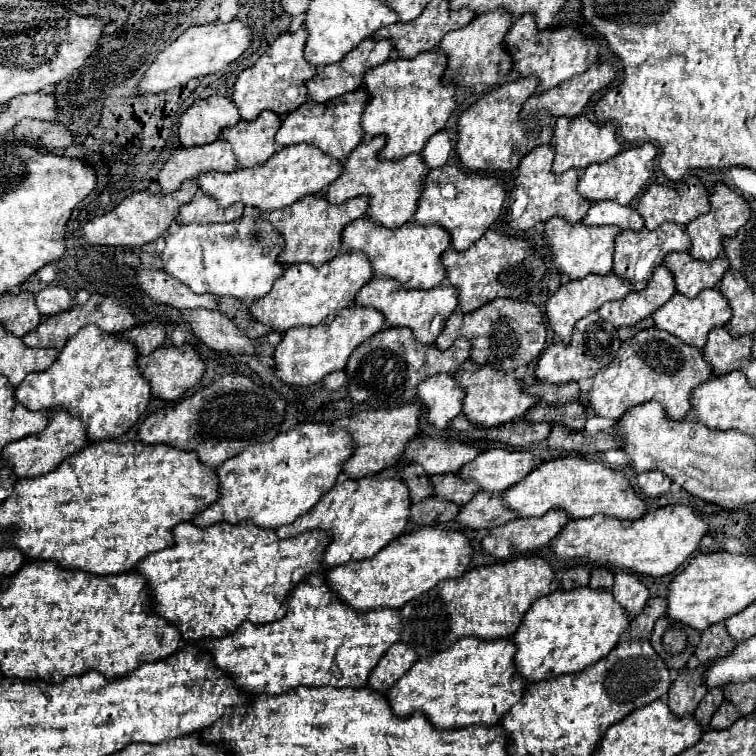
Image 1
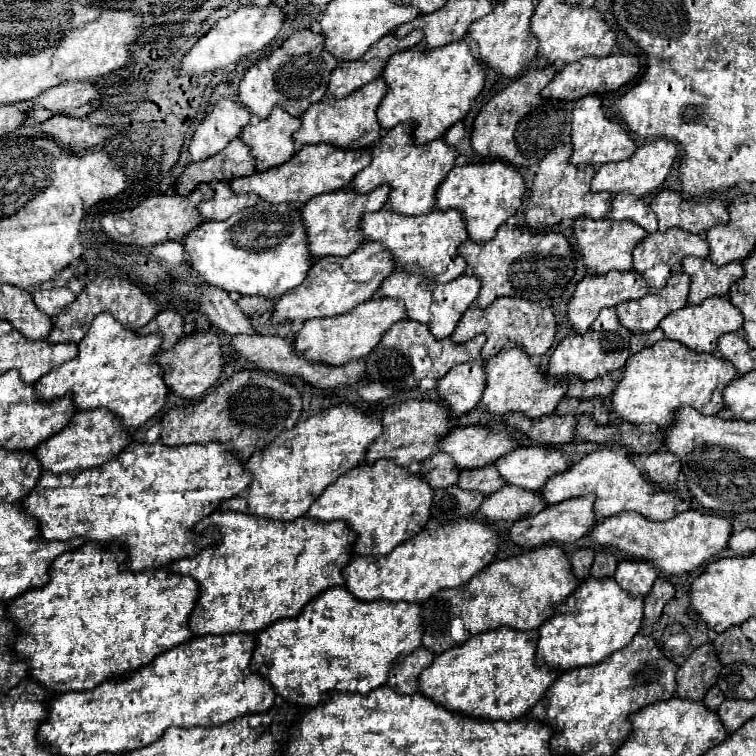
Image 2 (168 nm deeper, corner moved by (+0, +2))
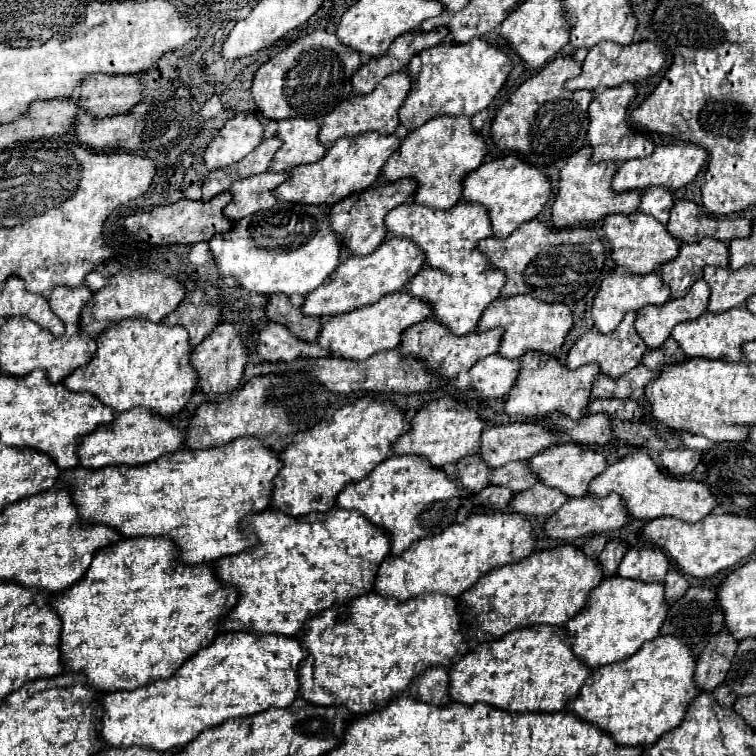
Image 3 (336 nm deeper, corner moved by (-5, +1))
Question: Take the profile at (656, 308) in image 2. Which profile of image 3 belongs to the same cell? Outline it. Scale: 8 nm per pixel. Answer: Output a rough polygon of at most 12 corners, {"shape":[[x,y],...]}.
{"shape":[[696,281],[682,299],[636,313],[648,349],[660,349],[678,323],[708,307],[708,283]]}

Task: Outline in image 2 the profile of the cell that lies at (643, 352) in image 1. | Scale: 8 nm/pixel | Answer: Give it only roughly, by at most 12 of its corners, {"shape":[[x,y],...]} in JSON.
{"shape":[[663,338],[627,358],[611,412],[669,424],[723,410],[721,356]]}

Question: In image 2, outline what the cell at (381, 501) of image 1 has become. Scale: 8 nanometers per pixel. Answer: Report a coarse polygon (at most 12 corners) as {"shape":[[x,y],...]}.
{"shape":[[377,460],[337,478],[307,518],[343,520],[353,556],[421,532],[433,490]]}

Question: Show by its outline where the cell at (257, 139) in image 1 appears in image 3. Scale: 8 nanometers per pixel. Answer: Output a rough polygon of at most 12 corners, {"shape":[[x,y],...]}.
{"shape":[[278,121],[282,147],[272,161],[280,173],[322,159],[320,123]]}

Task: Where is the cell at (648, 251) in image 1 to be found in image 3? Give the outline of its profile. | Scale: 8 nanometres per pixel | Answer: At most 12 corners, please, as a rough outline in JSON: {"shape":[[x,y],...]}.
{"shape":[[718,239],[682,243],[660,275],[672,297],[686,297],[706,265],[728,267]]}

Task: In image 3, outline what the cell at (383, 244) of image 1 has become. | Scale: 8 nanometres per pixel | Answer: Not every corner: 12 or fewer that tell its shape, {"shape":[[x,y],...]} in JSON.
{"shape":[[460,201],[440,211],[404,203],[386,227],[448,275],[478,275],[490,213]]}

